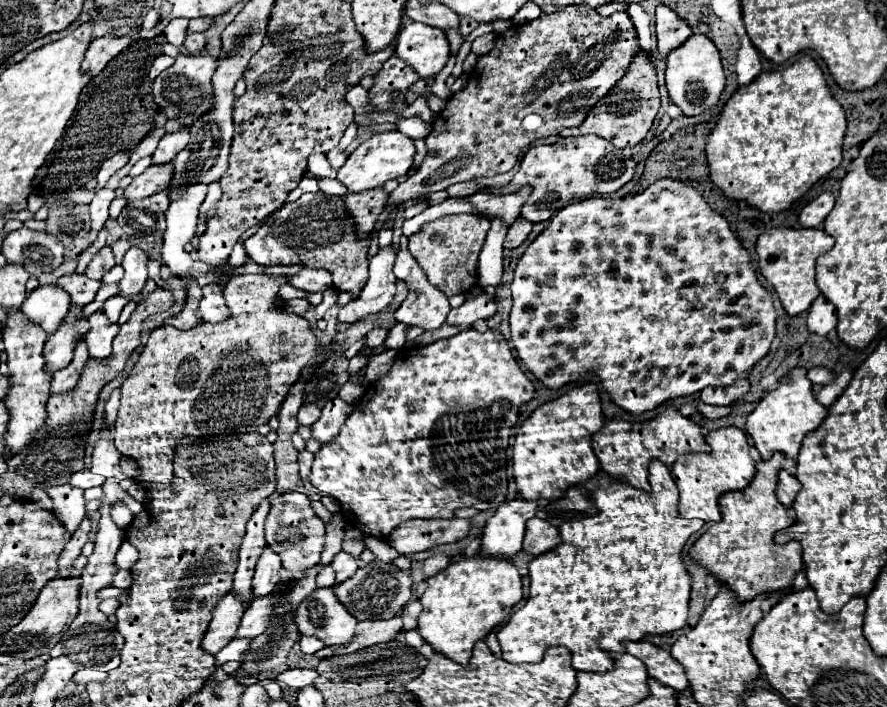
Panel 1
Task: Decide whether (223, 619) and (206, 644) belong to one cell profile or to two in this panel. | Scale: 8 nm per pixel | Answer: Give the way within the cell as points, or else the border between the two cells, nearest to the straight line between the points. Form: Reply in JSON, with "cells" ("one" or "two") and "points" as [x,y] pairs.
{"cells":"one","points":[[217,634]]}

